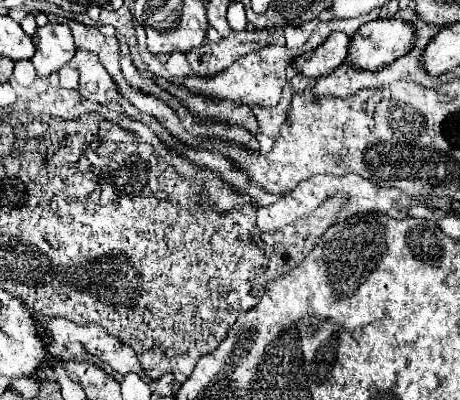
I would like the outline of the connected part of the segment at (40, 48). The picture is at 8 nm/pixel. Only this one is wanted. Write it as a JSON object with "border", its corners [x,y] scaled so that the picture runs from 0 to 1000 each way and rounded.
{"border":[[[104,55],[100,65],[78,75],[70,100],[78,115],[70,160],[83,180],[83,190],[109,190],[113,180],[126,180],[165,135],[161,95],[143,60],[109,60]]]}

